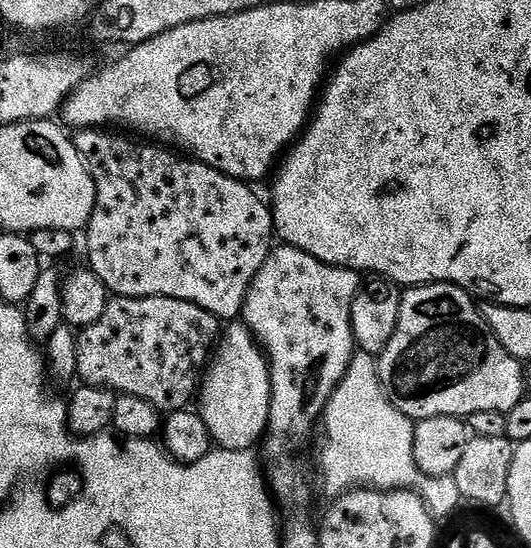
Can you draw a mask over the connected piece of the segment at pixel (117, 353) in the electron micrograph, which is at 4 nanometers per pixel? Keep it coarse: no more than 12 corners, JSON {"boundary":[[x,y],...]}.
{"boundary":[[112,297],[78,331],[78,377],[192,405],[220,319]]}

